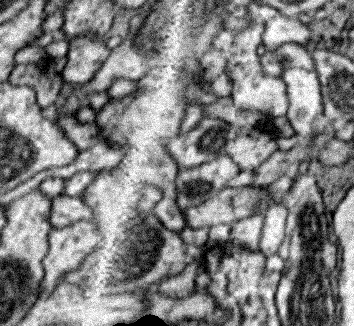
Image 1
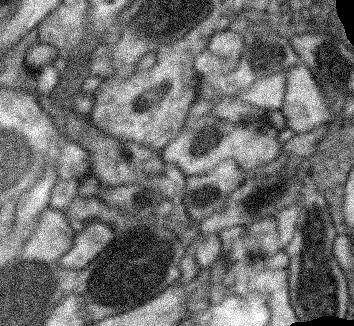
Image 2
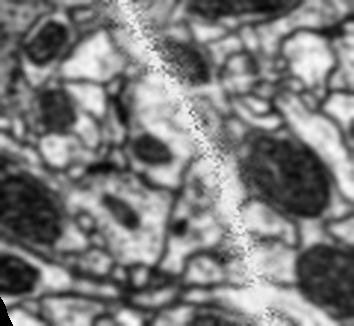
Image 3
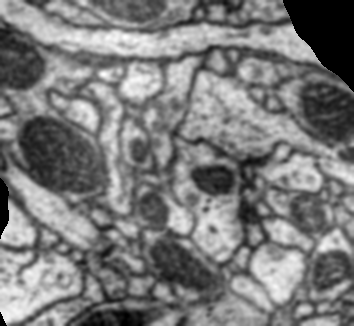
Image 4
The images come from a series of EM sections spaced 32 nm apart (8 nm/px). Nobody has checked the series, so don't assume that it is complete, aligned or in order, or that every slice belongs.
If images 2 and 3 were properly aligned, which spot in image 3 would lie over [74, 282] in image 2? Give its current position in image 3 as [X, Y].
[311, 229]

